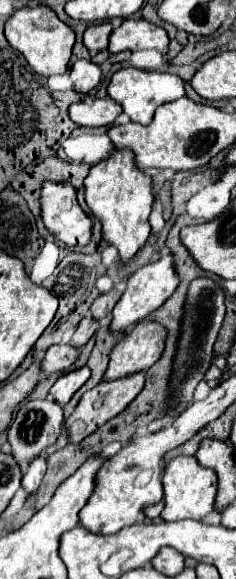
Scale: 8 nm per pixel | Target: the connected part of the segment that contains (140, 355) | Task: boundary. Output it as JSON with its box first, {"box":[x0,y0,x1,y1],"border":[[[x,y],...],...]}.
{"box":[105,321,167,379],"border":[[[157,321],[137,323],[129,335],[113,347],[105,379],[127,377],[131,373],[149,369],[161,357],[165,339],[167,329],[163,329]]]}

